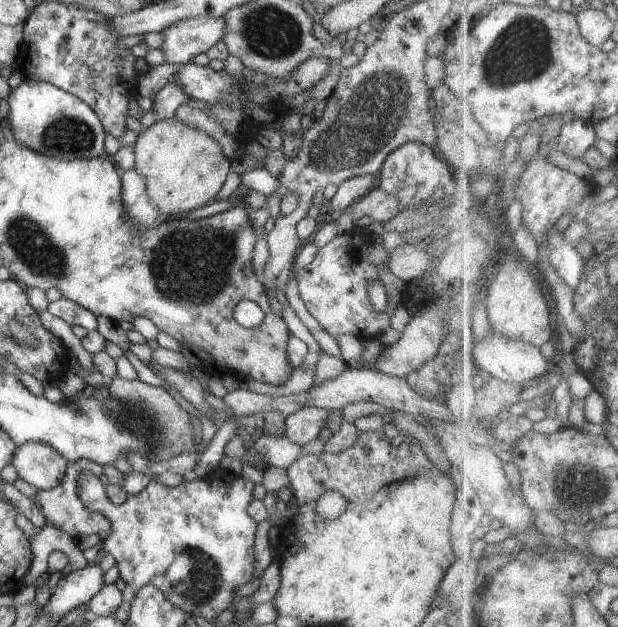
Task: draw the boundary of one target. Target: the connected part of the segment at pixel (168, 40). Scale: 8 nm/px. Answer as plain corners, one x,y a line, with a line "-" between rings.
194,16
182,21
174,21
172,25
162,29
163,43
158,50
164,53
165,61
168,64
184,65
193,61
196,55
206,53
212,45
222,41
224,31
227,31
226,19
224,16
216,19
212,16

